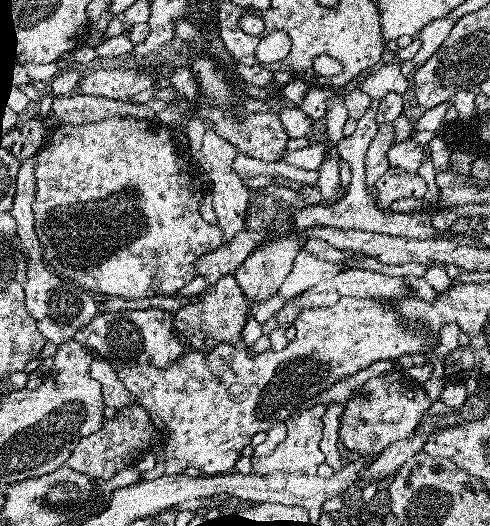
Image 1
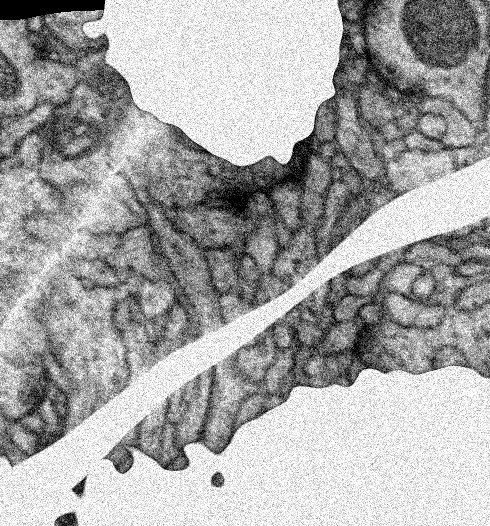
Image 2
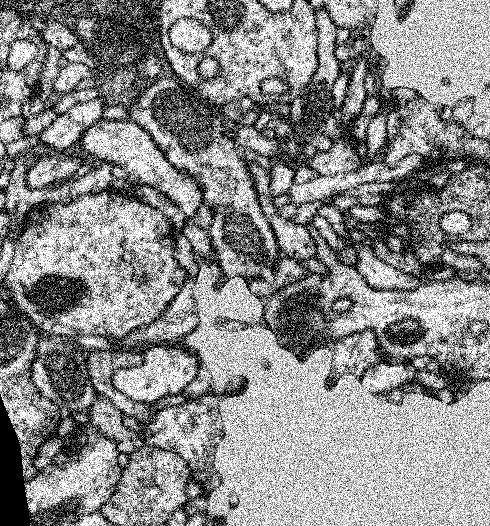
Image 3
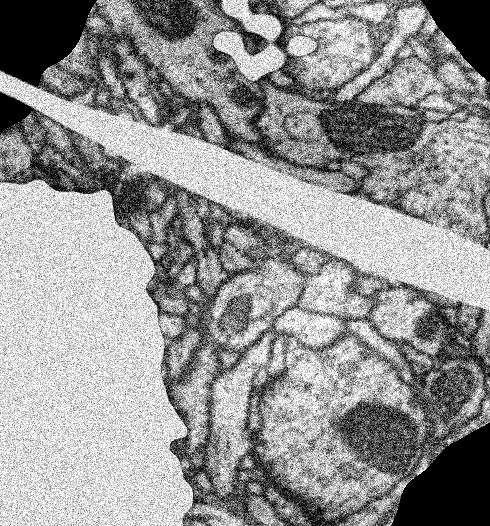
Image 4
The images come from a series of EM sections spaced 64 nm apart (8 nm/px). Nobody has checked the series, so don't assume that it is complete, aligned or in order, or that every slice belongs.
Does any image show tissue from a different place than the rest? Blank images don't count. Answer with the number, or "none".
none

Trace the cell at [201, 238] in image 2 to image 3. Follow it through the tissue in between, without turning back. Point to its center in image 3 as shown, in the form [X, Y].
[127, 144]

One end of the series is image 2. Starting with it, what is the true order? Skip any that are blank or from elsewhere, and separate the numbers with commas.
2, 1, 4, 3

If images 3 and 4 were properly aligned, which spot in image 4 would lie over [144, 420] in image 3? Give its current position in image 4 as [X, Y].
[444, 305]

